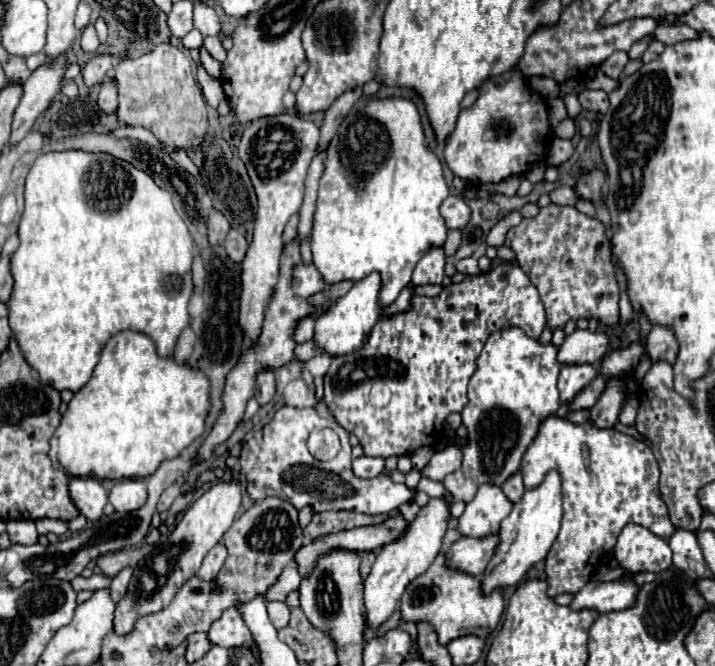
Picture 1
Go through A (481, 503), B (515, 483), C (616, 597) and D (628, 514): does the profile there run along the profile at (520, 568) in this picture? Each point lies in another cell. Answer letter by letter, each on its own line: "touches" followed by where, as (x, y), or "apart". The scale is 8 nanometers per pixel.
A: touches (504, 518)
B: touches (520, 497)
C: apart
D: touches (561, 505)

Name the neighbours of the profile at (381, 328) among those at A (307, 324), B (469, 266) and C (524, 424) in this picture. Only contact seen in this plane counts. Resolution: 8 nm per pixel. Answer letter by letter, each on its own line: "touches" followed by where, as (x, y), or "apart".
A: apart
B: touches (471, 274)
C: touches (484, 345)

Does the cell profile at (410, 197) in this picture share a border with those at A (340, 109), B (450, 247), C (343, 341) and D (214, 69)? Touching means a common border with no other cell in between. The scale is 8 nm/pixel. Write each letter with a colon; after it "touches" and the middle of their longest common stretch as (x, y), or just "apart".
A: touches (338, 126)
B: touches (446, 238)
C: touches (380, 285)
D: apart

